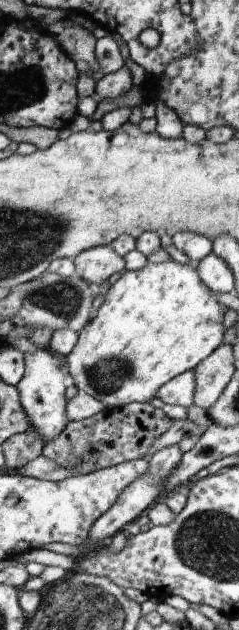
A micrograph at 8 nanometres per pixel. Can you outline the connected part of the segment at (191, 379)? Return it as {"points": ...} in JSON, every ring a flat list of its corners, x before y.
{"points":[[193,369,160,386,154,398,160,399,166,405,180,405,189,408,194,405,195,389,196,374]]}

